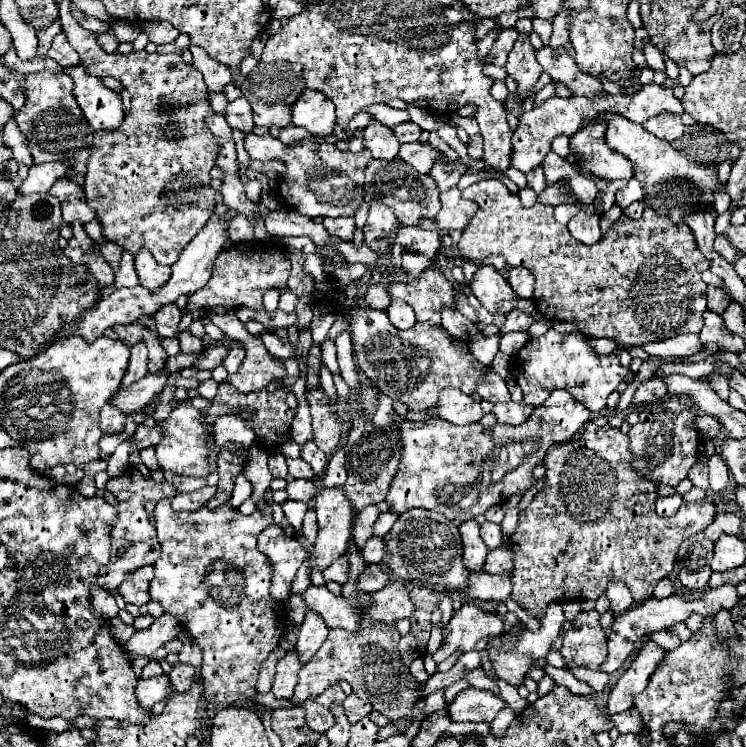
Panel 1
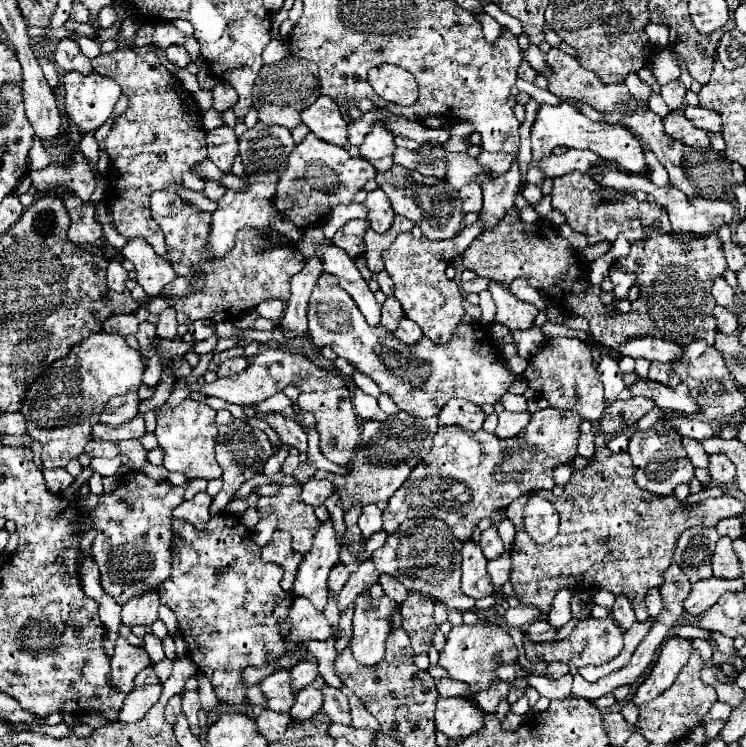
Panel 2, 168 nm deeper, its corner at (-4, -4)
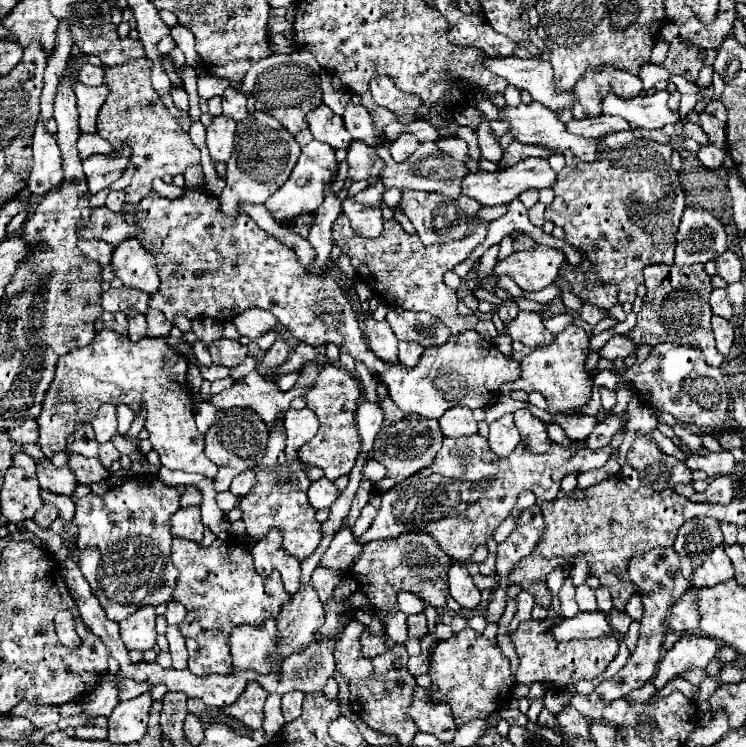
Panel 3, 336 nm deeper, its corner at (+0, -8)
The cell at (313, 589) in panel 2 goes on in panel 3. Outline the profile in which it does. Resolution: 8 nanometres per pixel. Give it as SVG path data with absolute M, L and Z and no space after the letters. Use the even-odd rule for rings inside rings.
M310 583L300 585L300 589L278 613L276 623L278 623L278 639L282 639L280 641L282 657L288 657L304 649L312 641L312 635L324 623L324 607Z

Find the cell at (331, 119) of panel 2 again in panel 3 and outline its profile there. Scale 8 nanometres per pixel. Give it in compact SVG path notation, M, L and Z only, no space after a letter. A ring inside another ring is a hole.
M324 103L318 105L318 109L310 111L306 121L308 121L308 127L310 127L310 131L312 131L316 141L324 141L324 143L328 143L334 149L348 147L352 143L350 133L344 129L342 117L336 115Z

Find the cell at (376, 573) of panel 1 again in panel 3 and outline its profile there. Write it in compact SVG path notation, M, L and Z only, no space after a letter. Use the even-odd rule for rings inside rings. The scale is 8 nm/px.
M400 591L398 593L398 609L404 615L416 615L416 613L420 613L424 609L424 603L416 595L410 595L410 593Z

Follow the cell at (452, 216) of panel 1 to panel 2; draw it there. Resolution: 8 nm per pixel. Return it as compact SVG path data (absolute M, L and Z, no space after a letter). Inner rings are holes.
M464 185L460 189L460 199L464 203L462 211L464 213L480 213L482 209L482 189L478 185Z

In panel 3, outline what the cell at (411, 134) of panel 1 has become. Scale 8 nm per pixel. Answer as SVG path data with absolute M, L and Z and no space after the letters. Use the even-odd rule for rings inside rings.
M404 133L390 145L390 153L396 161L404 161L410 153L414 153L416 147L418 147L418 139L410 133Z

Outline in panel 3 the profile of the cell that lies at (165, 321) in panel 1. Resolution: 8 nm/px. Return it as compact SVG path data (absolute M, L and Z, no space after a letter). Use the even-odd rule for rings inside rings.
M150 309L146 313L146 319L148 319L148 337L166 337L172 329L172 323L166 321L164 313L156 311L156 309Z

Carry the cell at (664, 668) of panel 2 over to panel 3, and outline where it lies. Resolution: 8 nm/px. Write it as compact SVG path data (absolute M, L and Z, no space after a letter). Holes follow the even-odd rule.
M682 635L658 663L658 671L656 677L652 679L652 685L660 691L672 677L678 677L684 671L696 667L706 667L708 661L716 655L716 651L718 643L714 639L700 635Z

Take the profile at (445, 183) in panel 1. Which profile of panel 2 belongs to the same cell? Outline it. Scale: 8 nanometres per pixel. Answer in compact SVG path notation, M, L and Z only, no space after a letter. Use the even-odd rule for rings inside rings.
M480 153L480 165L486 165L486 169L490 169L494 175L502 175L506 173L506 169L516 161L516 153Z

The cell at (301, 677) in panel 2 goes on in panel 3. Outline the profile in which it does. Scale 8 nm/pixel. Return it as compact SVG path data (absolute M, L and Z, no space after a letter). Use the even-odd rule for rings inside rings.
M292 691L292 693L282 695L282 713L284 713L286 723L290 723L290 721L300 717L302 699L304 699L304 693L300 693L300 691Z

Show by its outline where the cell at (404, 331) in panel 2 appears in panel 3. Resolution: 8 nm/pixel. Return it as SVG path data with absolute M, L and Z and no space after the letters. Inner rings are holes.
M402 341L400 343L400 353L398 353L400 363L404 363L408 367L414 367L418 363L422 351L424 351L424 347L416 345L416 341Z

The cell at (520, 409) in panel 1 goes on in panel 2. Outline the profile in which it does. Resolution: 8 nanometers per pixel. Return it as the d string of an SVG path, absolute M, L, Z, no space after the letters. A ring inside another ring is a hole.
M502 411L498 415L498 427L496 427L496 435L500 439L508 439L508 437L516 437L524 425L528 425L530 421L530 413L510 413L510 411Z

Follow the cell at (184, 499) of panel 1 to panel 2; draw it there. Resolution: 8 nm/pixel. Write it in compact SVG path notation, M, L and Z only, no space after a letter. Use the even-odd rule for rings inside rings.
M198 493L190 501L182 501L174 509L174 517L192 523L196 529L206 529L206 523L210 519L210 513L208 513L210 501L212 497L208 493Z

